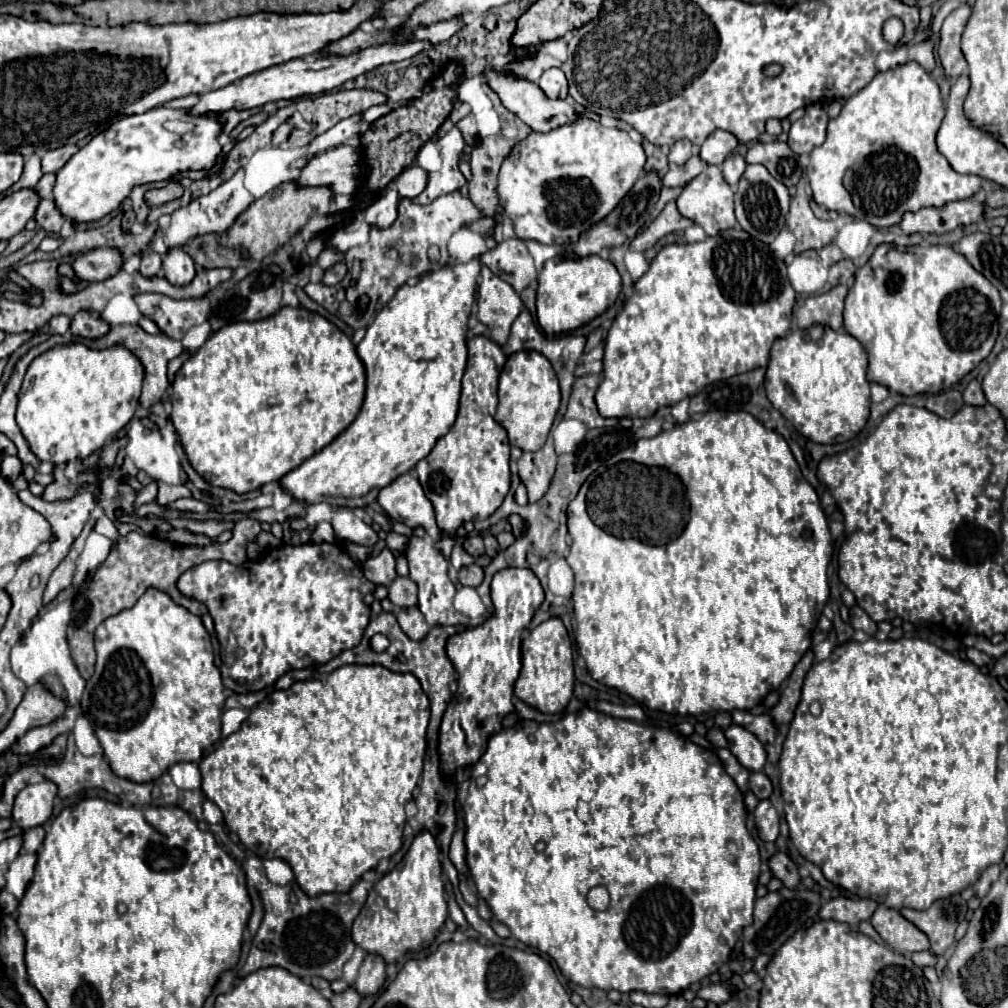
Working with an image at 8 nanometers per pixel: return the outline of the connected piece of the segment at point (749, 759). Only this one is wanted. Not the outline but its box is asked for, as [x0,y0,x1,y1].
[725,725,765,771]

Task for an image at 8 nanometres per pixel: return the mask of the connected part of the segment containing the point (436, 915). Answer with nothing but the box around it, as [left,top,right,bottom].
[351,831,447,963]

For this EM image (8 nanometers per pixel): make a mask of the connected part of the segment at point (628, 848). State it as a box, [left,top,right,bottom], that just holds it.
[463,707,761,995]

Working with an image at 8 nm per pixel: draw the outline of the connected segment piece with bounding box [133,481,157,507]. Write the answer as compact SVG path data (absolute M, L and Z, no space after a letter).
M153 481L153 483L149 483L147 487L143 487L143 489L137 493L133 505L135 505L135 507L141 507L143 503L151 503L151 501L155 499L155 495L157 495L157 483Z

